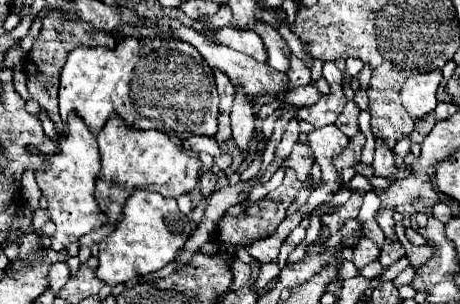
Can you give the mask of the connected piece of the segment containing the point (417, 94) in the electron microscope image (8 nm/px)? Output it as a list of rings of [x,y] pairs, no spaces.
[[[428,72],[428,74],[416,74],[406,80],[406,84],[400,90],[400,100],[406,112],[412,118],[420,118],[424,114],[434,112],[436,108],[436,90],[442,82],[442,72]]]

